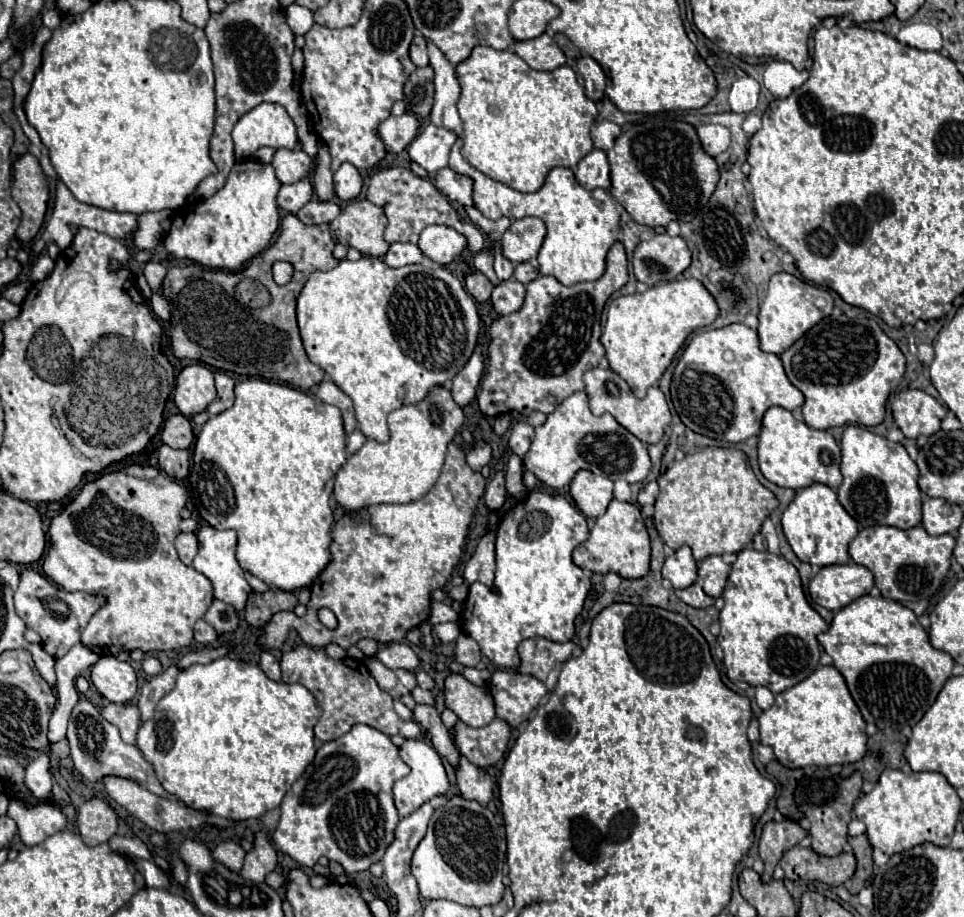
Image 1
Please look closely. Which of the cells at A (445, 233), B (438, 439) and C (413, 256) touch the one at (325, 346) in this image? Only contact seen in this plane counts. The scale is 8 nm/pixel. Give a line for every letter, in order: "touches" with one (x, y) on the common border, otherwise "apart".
A: touches (439, 264)
B: touches (400, 407)
C: touches (402, 265)

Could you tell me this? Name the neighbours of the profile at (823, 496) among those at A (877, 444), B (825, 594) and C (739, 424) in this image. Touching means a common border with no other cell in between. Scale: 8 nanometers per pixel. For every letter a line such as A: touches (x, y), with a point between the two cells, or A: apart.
A: touches (846, 511)
B: touches (836, 563)
C: apart

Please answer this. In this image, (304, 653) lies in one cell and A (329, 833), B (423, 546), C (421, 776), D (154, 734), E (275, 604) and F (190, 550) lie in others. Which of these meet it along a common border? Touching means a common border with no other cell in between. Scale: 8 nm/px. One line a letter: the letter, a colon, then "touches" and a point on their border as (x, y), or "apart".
A: touches (354, 725)
B: touches (311, 645)
C: touches (413, 738)
D: touches (315, 699)
E: apart
F: apart

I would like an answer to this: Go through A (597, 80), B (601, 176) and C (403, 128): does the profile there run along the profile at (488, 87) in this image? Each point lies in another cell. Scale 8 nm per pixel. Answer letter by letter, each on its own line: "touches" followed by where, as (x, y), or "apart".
A: touches (583, 85)
B: touches (583, 157)
C: apart

